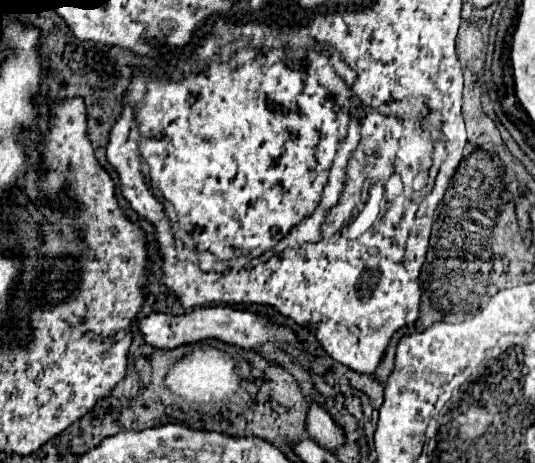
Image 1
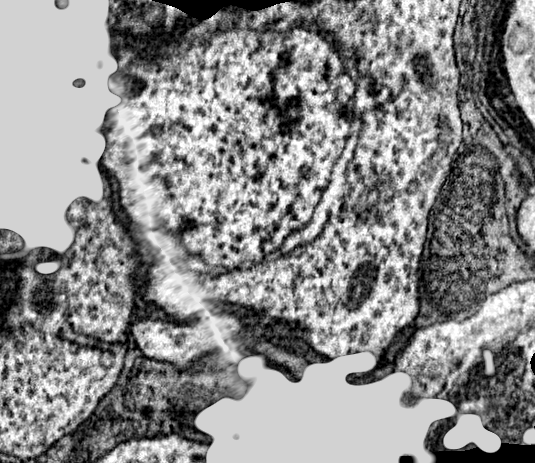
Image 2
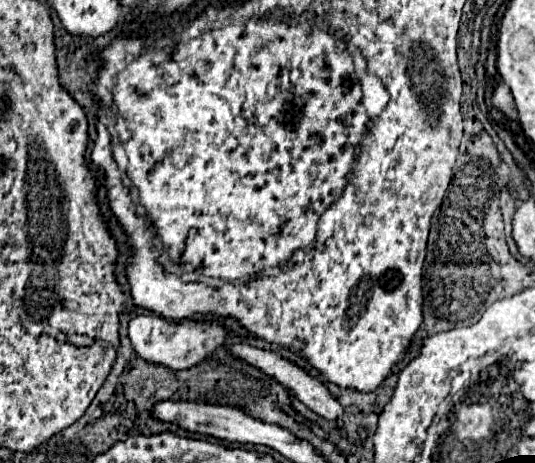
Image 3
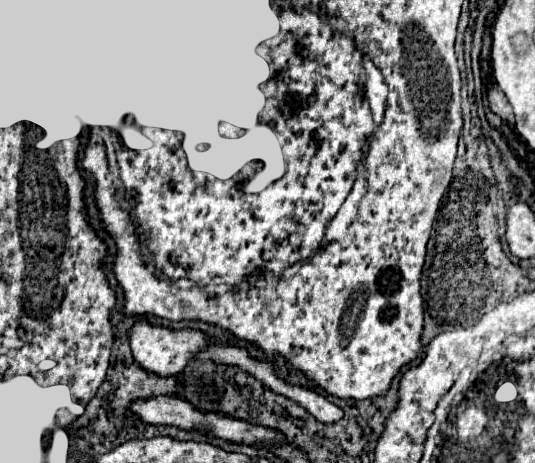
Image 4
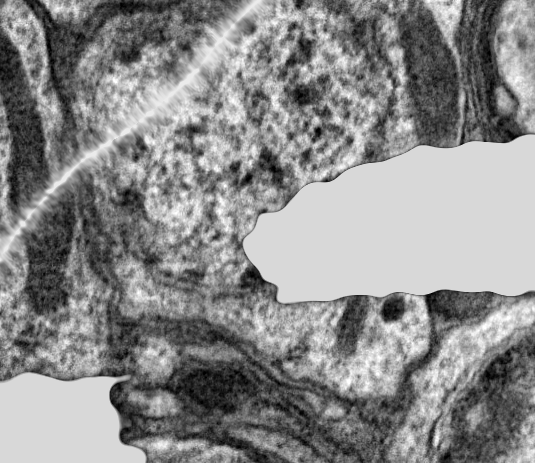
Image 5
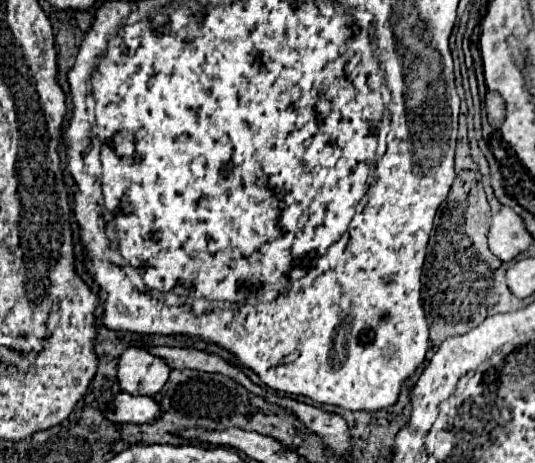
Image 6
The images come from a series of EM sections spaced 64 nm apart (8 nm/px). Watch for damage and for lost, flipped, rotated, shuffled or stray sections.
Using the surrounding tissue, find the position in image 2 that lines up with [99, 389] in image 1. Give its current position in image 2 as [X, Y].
[101, 394]

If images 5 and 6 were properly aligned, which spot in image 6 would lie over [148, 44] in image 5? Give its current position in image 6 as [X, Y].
[154, 38]

